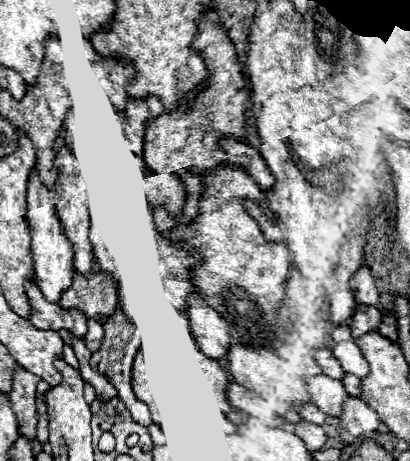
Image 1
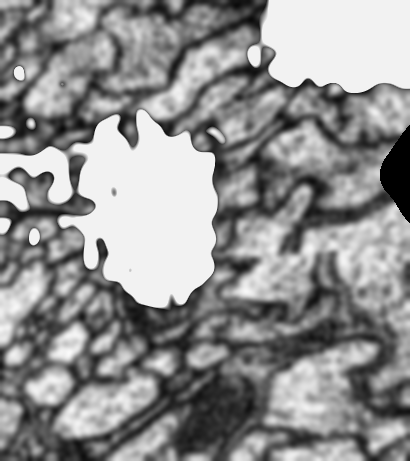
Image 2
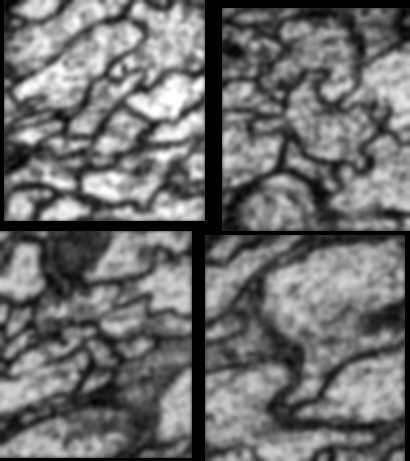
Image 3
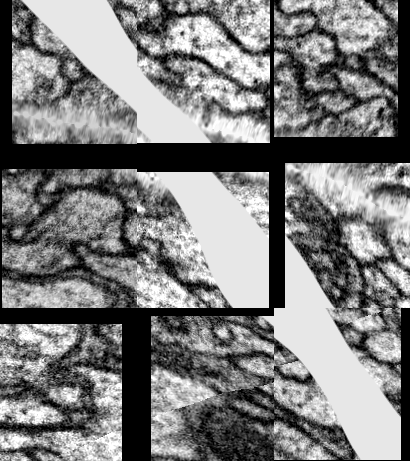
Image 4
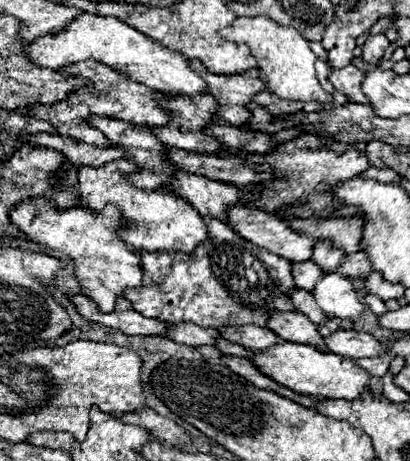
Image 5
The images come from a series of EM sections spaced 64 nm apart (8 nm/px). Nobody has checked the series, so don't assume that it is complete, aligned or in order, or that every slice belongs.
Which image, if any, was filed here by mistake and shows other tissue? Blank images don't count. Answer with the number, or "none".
none

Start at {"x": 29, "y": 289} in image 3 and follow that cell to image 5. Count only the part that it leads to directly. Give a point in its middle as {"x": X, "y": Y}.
{"x": 256, "y": 227}

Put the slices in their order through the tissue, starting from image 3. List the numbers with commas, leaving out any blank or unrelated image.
3, 1, 4, 2, 5

